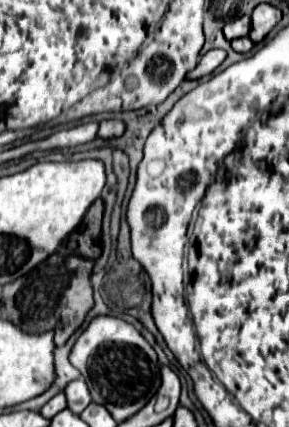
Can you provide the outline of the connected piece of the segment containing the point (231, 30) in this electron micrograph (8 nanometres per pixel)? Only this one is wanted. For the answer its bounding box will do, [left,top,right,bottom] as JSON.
[224,16,250,40]

